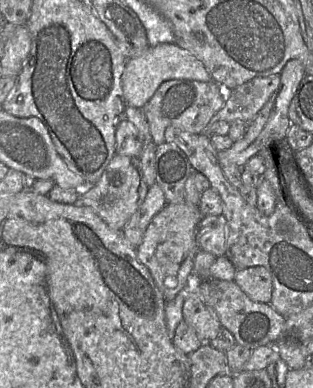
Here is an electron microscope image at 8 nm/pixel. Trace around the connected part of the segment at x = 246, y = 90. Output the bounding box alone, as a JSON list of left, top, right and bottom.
[202,74,280,136]

